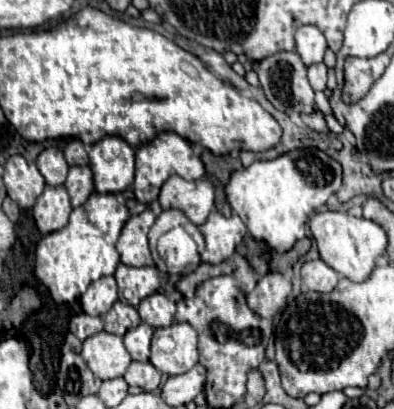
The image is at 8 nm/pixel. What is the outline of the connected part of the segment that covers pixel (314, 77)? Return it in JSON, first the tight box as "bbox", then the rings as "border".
{"bbox":[309,62,327,90],"border":[[[321,62],[321,64],[313,64],[309,66],[309,82],[313,86],[313,90],[325,90],[327,88],[327,66]]]}

